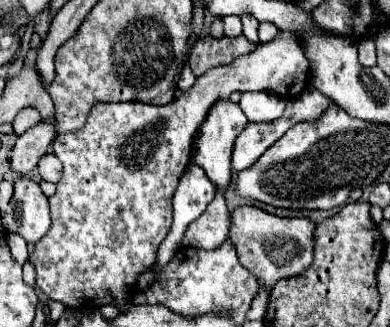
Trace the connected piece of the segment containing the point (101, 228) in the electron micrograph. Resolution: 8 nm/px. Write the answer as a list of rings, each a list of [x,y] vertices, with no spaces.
[[[281,31],[273,41],[257,45],[255,51],[237,57],[233,63],[209,69],[189,91],[167,105],[147,105],[139,101],[95,105],[81,131],[57,135],[53,141],[53,151],[63,163],[63,177],[57,183],[55,195],[49,197],[53,225],[29,257],[37,269],[37,287],[49,299],[59,301],[69,309],[85,311],[101,305],[115,305],[123,311],[139,275],[153,267],[157,249],[171,229],[171,197],[191,161],[193,139],[211,105],[227,99],[233,91],[271,91],[289,99],[301,95],[307,83],[309,61],[301,41],[295,35]]]

